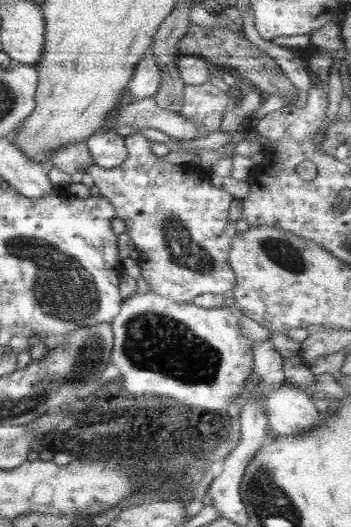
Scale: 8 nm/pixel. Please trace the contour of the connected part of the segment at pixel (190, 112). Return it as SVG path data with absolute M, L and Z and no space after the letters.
M209 81L198 85L184 85L182 105L178 113L198 124L208 135L220 130L222 114L229 97L230 92L217 89Z

